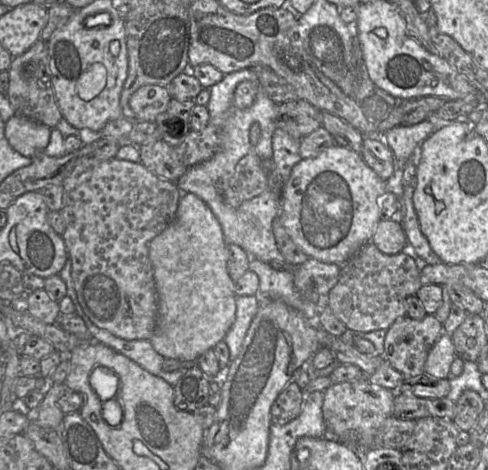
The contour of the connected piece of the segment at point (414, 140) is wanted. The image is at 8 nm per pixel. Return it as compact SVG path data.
M423 120L412 126L398 125L385 134L379 135L394 155L394 173L386 181L387 191L393 192L401 198L403 193L402 177L404 166L412 155L418 143L423 142L428 136L437 131L437 127L428 120Z

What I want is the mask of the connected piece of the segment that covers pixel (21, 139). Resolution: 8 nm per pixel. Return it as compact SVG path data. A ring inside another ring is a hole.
M15 113L5 122L5 136L21 155L34 158L50 141L51 128L31 118Z

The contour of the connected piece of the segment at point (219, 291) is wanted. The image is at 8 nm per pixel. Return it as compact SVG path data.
M182 193L173 222L149 243L157 292L158 316L152 338L149 340L164 358L196 361L206 351L222 341L236 318L235 283L227 271L227 243L221 225L210 207L193 193Z

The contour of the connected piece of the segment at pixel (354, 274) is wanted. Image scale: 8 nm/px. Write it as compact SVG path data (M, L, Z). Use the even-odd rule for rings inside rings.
M369 241L341 266L338 280L327 294L327 306L354 333L387 330L398 318L406 316L406 299L415 296L421 286L420 270L411 256L403 252L384 254Z

